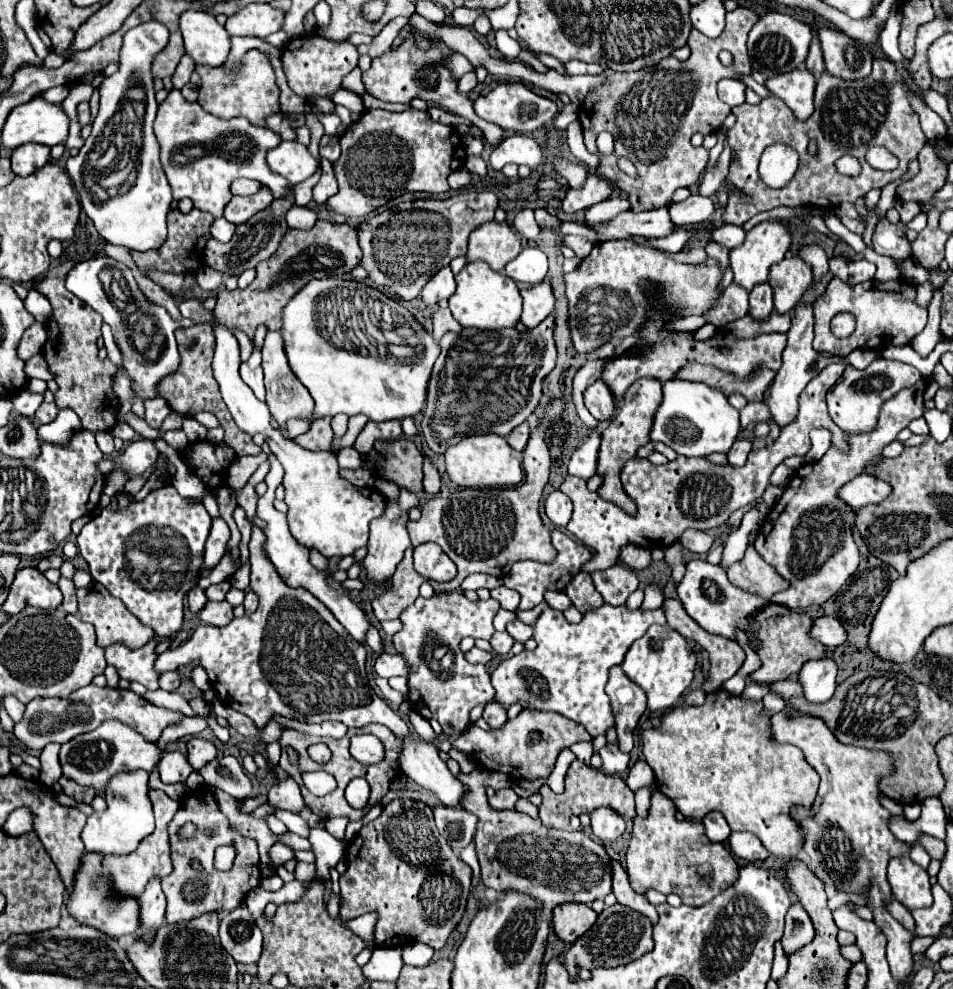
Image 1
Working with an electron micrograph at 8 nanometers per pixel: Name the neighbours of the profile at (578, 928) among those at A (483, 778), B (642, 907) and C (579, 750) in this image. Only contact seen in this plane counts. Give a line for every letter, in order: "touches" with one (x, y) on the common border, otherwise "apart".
A: touches (570, 902)
B: apart
C: apart

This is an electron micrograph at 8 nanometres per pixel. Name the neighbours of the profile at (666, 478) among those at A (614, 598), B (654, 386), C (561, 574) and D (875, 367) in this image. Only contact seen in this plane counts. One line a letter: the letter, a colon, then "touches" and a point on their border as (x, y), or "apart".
A: touches (604, 569)
B: touches (624, 491)
C: touches (587, 546)
D: touches (827, 406)

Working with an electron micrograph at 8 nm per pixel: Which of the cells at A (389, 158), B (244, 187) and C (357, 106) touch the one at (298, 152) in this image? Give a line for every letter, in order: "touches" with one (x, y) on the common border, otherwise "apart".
A: apart
B: apart
C: apart

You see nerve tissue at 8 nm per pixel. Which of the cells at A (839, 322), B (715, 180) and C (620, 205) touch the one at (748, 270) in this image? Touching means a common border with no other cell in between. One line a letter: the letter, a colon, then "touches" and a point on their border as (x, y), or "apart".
A: apart
B: apart
C: apart

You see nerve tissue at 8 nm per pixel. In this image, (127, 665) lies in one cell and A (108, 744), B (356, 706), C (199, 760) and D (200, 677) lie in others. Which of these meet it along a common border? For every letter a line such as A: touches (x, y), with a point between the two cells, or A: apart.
A: apart
B: touches (153, 666)
C: apart
D: apart

